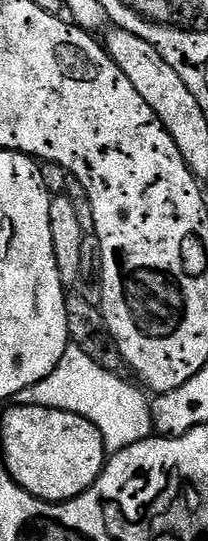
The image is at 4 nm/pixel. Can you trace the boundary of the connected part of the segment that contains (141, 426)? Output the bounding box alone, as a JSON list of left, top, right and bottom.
[16,345,154,452]

